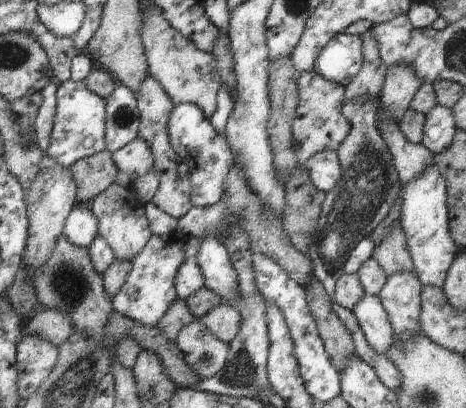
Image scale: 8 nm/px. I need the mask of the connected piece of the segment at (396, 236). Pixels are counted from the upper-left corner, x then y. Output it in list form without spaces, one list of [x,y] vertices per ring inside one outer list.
[[[394,223],[388,229],[386,237],[378,247],[374,248],[372,256],[387,276],[399,274],[401,271],[413,273],[416,276],[408,251],[406,234],[399,223]]]

